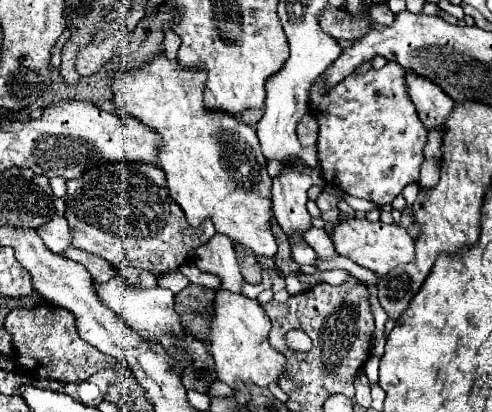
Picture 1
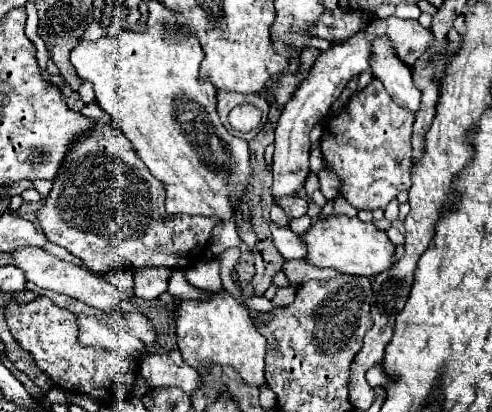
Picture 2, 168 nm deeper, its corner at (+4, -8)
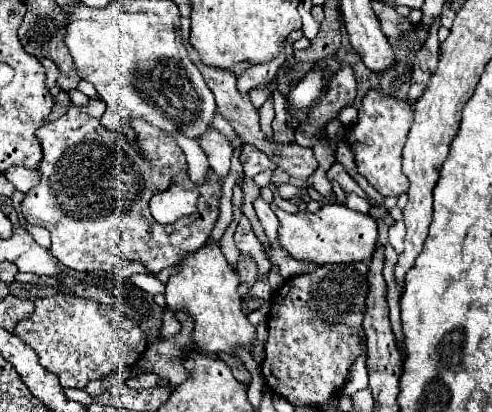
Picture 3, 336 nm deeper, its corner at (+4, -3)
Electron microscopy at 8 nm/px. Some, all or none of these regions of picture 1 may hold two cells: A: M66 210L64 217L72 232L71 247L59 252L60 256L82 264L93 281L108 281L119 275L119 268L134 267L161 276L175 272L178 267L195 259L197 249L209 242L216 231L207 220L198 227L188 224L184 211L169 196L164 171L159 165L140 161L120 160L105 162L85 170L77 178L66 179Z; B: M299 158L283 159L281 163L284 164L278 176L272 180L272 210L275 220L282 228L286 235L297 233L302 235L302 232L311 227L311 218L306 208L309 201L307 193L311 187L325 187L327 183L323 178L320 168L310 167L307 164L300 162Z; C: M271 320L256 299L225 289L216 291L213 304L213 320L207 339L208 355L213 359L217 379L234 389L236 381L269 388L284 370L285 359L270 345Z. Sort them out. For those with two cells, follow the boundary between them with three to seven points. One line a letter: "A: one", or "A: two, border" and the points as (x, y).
A: two, border (71, 247), (73, 246), (99, 255), (118, 268)
B: one
C: one

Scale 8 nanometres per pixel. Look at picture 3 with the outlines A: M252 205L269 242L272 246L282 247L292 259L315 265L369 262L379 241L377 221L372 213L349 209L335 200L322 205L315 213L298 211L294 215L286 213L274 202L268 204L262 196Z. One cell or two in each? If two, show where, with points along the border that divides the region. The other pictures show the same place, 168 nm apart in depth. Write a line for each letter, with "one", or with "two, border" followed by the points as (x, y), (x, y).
A: two, border (271, 204), (271, 210), (278, 222), (276, 229), (278, 244)

